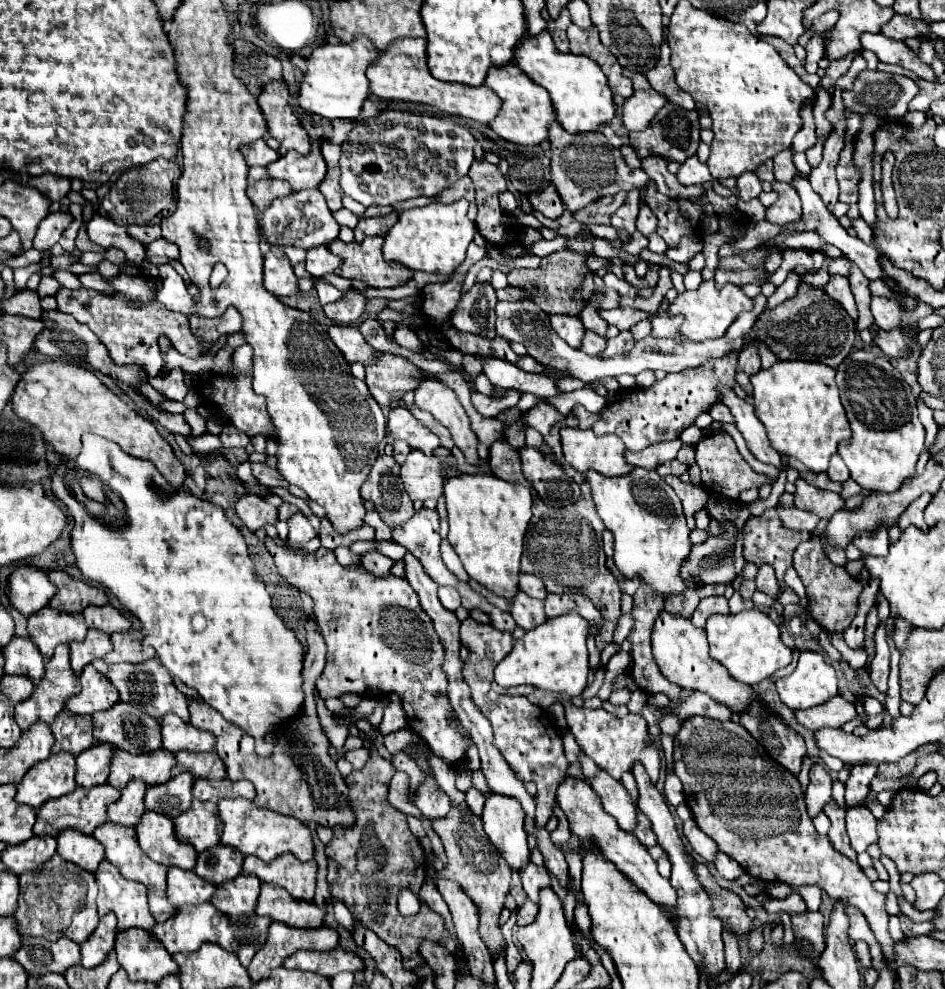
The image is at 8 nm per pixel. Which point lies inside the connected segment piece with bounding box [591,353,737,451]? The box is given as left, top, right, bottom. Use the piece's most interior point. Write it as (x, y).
(641, 417)

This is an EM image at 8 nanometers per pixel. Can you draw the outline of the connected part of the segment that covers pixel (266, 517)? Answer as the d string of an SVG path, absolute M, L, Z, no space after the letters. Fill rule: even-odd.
M245 495L235 503L235 509L251 533L263 529L265 525L277 523L277 507L273 507L271 503L267 503L261 497Z

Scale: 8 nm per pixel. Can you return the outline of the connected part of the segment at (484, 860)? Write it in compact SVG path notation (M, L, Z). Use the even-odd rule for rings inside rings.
M451 807L451 813L447 817L433 819L431 823L433 823L435 833L441 837L445 855L447 855L447 865L439 871L439 877L457 881L461 889L469 895L469 899L477 905L479 933L491 953L491 959L497 959L499 953L505 955L507 941L499 929L499 913L503 911L503 901L509 893L509 883L511 883L511 869L507 861L501 857L501 853L497 853L497 849L493 849L493 843L483 831L481 817L473 815L471 811L463 815L457 807Z

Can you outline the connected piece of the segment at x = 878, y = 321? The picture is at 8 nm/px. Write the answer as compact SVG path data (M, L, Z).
M873 297L871 301L871 313L875 317L875 325L889 331L899 329L901 323L901 309L895 299L891 297Z

